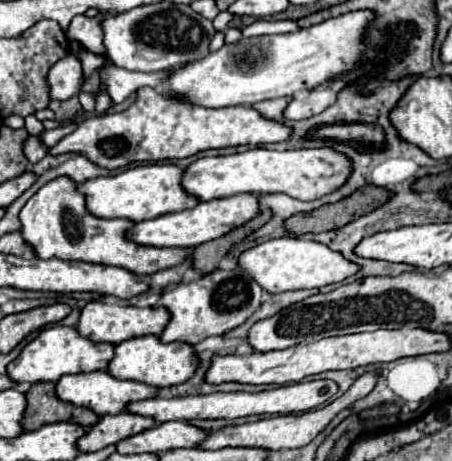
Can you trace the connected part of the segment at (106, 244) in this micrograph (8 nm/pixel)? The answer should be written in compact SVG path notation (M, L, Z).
M57 177L41 187L21 209L19 219L23 223L23 239L35 249L41 259L63 259L63 261L87 261L101 265L115 265L137 275L153 275L163 269L181 265L189 257L189 249L155 249L139 245L127 237L127 231L135 225L133 221L107 221L101 217L91 217L87 213L87 201L79 193L77 183L71 177Z

